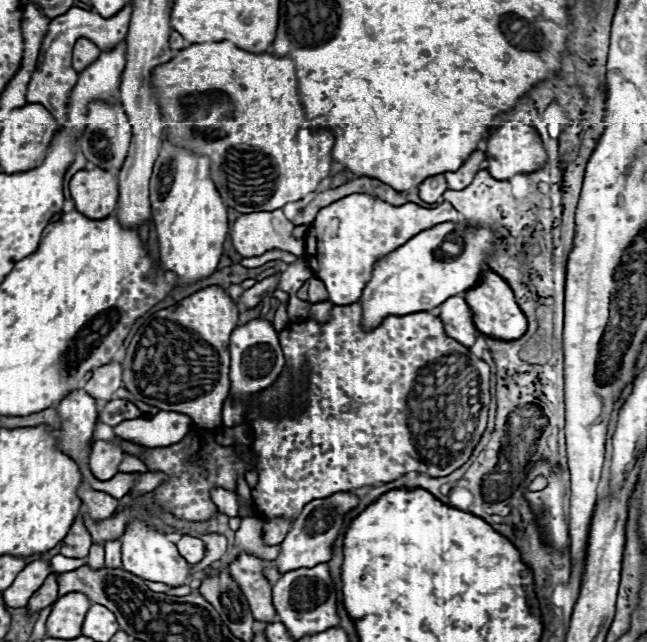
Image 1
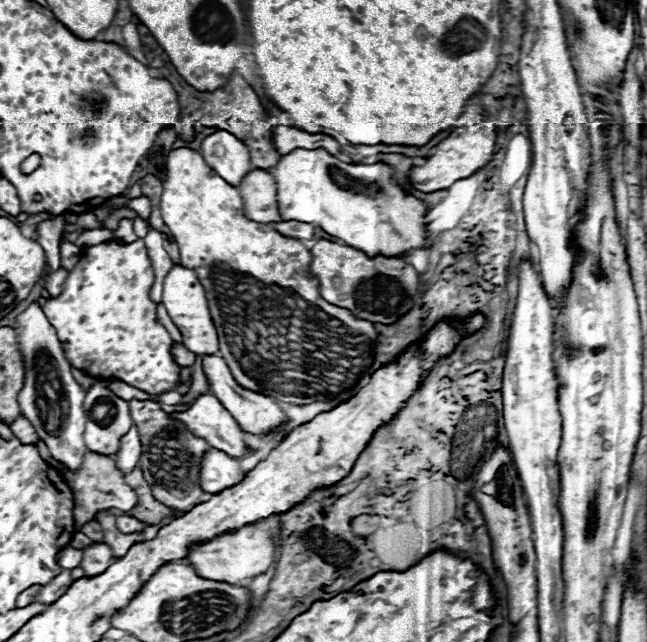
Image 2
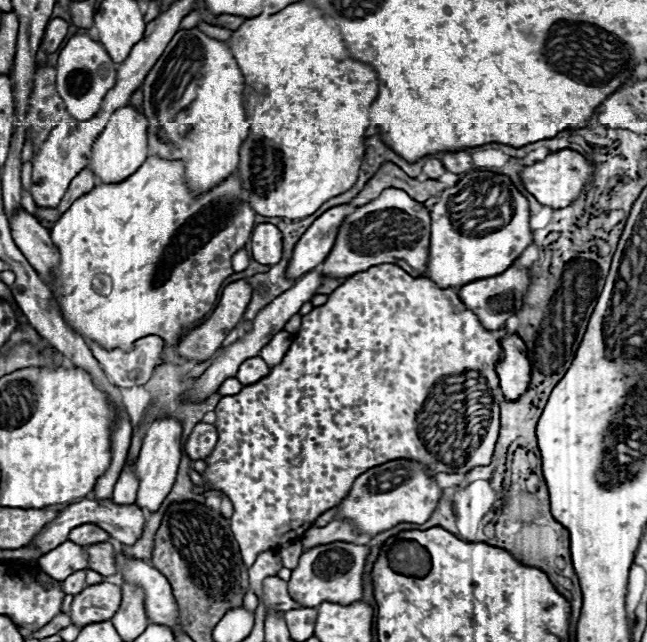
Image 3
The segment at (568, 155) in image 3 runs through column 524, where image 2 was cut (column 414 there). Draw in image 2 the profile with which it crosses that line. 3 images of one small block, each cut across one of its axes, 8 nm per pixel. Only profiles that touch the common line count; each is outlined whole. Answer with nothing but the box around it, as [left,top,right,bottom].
[408,124,496,192]

